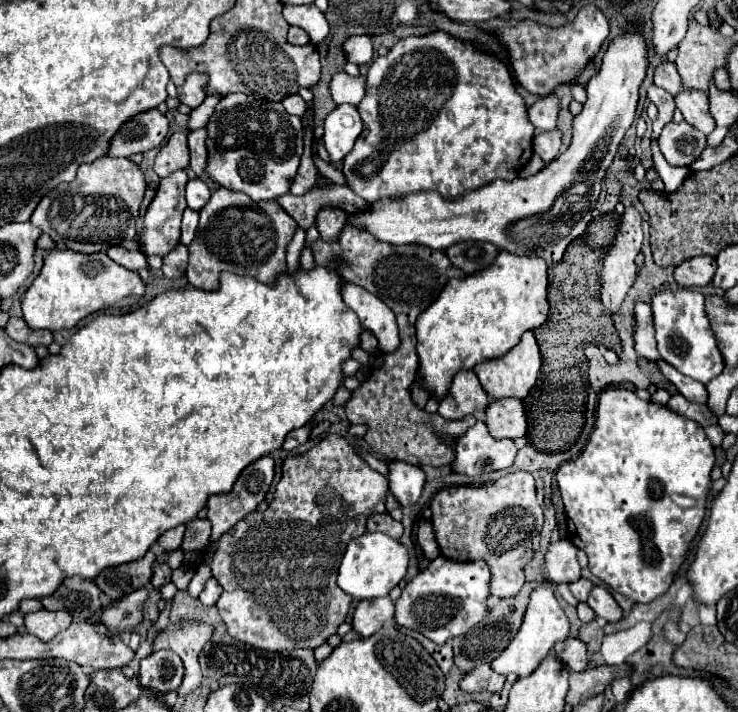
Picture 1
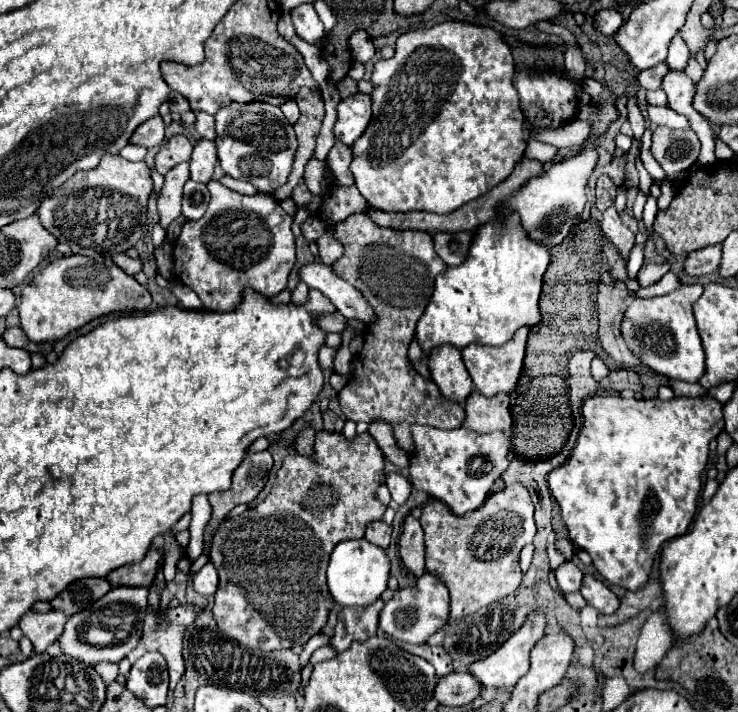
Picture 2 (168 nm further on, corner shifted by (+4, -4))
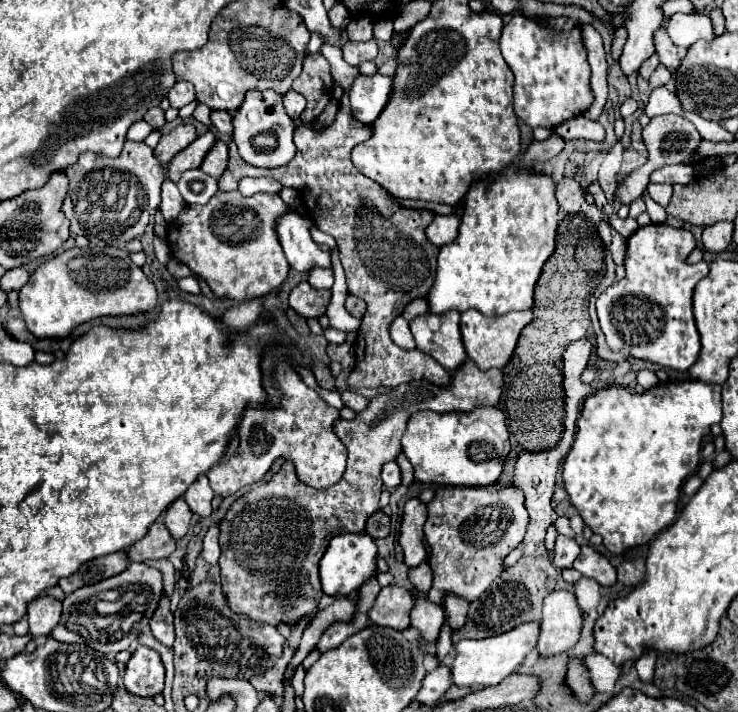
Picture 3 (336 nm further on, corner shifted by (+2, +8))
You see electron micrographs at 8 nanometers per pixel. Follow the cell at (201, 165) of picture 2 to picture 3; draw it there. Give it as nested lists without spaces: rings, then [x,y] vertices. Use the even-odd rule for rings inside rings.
[[[218,140],[214,144],[214,148],[206,154],[204,162],[202,162],[202,170],[214,178],[220,178],[222,172],[226,172],[226,164],[228,164],[228,148],[222,140]]]

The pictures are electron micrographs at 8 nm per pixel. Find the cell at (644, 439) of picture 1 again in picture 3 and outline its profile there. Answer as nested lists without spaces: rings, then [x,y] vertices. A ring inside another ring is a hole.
[[[686,380],[678,384],[654,386],[642,394],[632,388],[610,386],[596,390],[584,402],[576,422],[576,440],[564,460],[564,486],[572,504],[592,532],[604,538],[604,546],[618,554],[626,548],[650,542],[676,518],[676,504],[682,484],[700,464],[700,444],[710,426],[722,420],[720,386]]]

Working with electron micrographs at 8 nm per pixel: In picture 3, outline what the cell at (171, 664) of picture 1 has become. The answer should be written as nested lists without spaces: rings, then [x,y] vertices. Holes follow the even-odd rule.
[[[138,646],[126,664],[124,688],[136,696],[156,696],[164,688],[164,664],[160,654]]]

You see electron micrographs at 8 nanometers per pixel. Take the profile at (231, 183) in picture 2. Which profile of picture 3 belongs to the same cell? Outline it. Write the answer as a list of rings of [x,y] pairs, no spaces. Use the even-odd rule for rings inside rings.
[[[324,44],[320,52],[326,56],[326,60],[332,66],[332,78],[336,84],[344,88],[338,114],[334,122],[316,132],[308,128],[306,124],[296,126],[296,146],[298,152],[290,164],[282,168],[258,168],[246,164],[238,156],[236,144],[230,140],[230,166],[224,172],[224,176],[218,180],[220,190],[238,190],[238,182],[244,176],[268,176],[278,180],[286,188],[294,188],[304,204],[318,212],[316,226],[334,236],[338,242],[340,262],[346,272],[346,284],[348,294],[358,296],[366,302],[366,314],[362,318],[362,326],[358,330],[358,342],[356,342],[356,368],[348,378],[348,388],[396,388],[402,382],[412,380],[430,380],[438,386],[450,384],[450,374],[428,354],[420,350],[402,350],[398,348],[388,332],[390,322],[402,314],[404,306],[418,298],[426,296],[434,284],[436,276],[436,256],[438,248],[428,242],[424,228],[432,222],[434,212],[432,210],[414,210],[404,208],[392,198],[378,182],[362,176],[352,160],[350,160],[350,148],[354,148],[358,142],[364,142],[372,136],[372,126],[362,124],[360,120],[354,120],[354,114],[350,112],[350,84],[360,76],[360,70],[356,66],[350,66],[342,58],[342,50],[330,44]]]

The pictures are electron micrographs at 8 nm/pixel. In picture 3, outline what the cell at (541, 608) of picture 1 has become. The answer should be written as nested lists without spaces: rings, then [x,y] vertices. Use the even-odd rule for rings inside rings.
[[[530,622],[530,624],[520,624],[518,628],[504,632],[502,636],[492,636],[486,640],[460,640],[460,644],[454,644],[456,658],[450,666],[454,686],[486,688],[502,682],[524,662],[528,652],[532,652],[532,648],[538,642],[538,632],[540,632],[538,622]]]

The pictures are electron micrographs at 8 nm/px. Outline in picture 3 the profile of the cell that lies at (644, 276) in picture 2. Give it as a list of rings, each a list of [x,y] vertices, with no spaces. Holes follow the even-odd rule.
[[[668,224],[640,226],[628,238],[626,278],[606,288],[596,300],[600,328],[612,350],[624,350],[626,344],[634,358],[672,370],[688,370],[696,362],[700,334],[692,314],[692,292],[700,278],[708,274],[708,264],[686,264],[694,248],[696,238],[692,232]]]

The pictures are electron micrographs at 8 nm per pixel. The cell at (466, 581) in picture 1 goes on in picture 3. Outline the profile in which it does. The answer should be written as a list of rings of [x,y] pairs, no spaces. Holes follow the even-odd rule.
[[[390,584],[380,590],[380,594],[374,600],[374,606],[368,612],[368,618],[376,626],[388,626],[394,630],[404,630],[410,626],[410,610],[414,606],[414,600],[410,598],[410,592],[402,586]]]

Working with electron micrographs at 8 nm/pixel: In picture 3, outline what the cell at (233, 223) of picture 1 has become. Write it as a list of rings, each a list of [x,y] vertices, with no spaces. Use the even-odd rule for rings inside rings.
[[[216,192],[206,206],[182,208],[170,224],[168,244],[174,258],[202,276],[216,296],[244,302],[272,292],[288,276],[290,266],[274,230],[274,220],[284,212],[290,208],[282,204],[278,194],[246,198],[240,192]]]

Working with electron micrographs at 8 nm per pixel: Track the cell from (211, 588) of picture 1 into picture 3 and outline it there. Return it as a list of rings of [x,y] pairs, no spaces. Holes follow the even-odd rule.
[[[212,524],[204,536],[204,548],[202,548],[202,556],[208,564],[218,564],[218,556],[220,556],[220,544],[218,544],[218,524]]]

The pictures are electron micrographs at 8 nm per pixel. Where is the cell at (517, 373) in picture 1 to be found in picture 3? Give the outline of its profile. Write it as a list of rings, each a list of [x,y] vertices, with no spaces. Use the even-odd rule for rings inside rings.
[[[466,310],[462,312],[462,320],[460,320],[460,332],[462,332],[462,342],[466,348],[466,354],[470,360],[476,362],[476,366],[480,370],[488,370],[488,368],[502,368],[518,342],[518,336],[522,332],[522,328],[532,320],[532,310],[522,310],[522,312],[508,312],[504,316],[484,316],[478,310]]]

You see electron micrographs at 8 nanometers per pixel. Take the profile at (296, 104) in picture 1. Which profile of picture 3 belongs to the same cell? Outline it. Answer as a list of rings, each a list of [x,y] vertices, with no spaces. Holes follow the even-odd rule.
[[[290,90],[284,94],[284,108],[286,108],[288,116],[292,116],[292,120],[298,120],[302,110],[306,108],[306,98],[302,94]]]

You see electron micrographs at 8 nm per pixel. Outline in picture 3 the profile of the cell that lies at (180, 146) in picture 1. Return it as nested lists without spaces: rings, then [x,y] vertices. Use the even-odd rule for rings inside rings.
[[[180,124],[168,134],[164,134],[154,148],[154,156],[166,166],[180,150],[184,150],[196,138],[196,128],[192,124]]]

